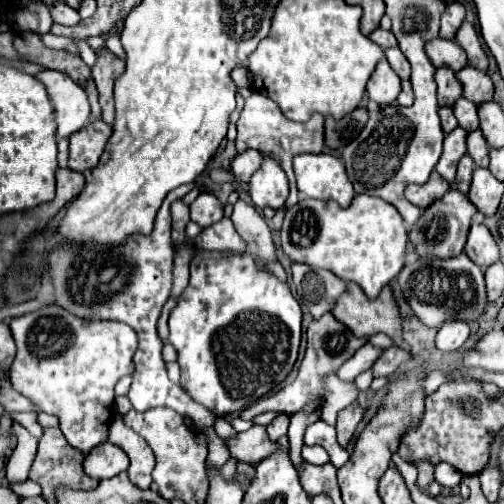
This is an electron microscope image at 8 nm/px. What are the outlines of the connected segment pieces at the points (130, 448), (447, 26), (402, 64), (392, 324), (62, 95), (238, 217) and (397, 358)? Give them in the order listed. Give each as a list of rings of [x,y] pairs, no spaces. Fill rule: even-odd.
[[[116,413],[110,421],[110,429],[108,429],[108,441],[118,445],[120,449],[126,451],[126,455],[130,457],[130,467],[128,467],[128,475],[130,481],[134,485],[138,485],[140,489],[150,487],[152,483],[152,469],[154,469],[154,455],[152,449],[148,447],[148,443],[144,443],[144,439],[140,435],[136,435],[132,429],[128,429],[120,415]]]
[[[454,1],[446,7],[444,15],[442,15],[442,23],[440,23],[440,37],[442,39],[454,39],[460,23],[464,21],[464,7]]]
[[[398,47],[386,49],[386,59],[392,65],[392,69],[398,73],[400,79],[408,79],[410,77],[410,63],[408,63],[408,59],[404,57],[404,53]]]
[[[348,283],[344,295],[340,295],[340,299],[336,301],[332,315],[336,319],[340,319],[348,329],[352,329],[356,337],[372,337],[374,333],[386,333],[392,341],[396,341],[396,345],[400,345],[400,347],[406,345],[402,335],[400,335],[400,313],[398,313],[398,307],[394,303],[390,287],[384,287],[376,299],[368,299],[364,295],[364,291],[360,289],[360,285]]]
[[[42,71],[36,75],[46,85],[46,91],[56,107],[56,123],[58,123],[58,135],[70,137],[72,133],[80,131],[88,123],[90,105],[86,99],[84,89],[68,79],[68,75],[58,71]]]
[[[238,199],[234,203],[234,211],[232,211],[230,219],[232,219],[236,231],[240,233],[240,237],[248,243],[250,255],[254,259],[262,259],[262,261],[276,259],[270,229],[266,225],[264,217],[256,211],[256,207],[252,207],[244,199]]]
[[[390,347],[390,349],[384,349],[384,353],[380,355],[380,359],[374,363],[372,371],[374,371],[374,377],[388,377],[392,375],[400,365],[404,365],[406,361],[410,361],[410,353],[400,349],[400,347]]]

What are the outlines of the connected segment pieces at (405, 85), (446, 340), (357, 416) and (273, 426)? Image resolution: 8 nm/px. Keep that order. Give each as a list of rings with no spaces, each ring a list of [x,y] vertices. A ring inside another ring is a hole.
[[[402,81],[402,93],[398,95],[398,103],[404,107],[410,107],[414,103],[414,93],[410,87],[410,81]]]
[[[444,323],[436,335],[436,347],[442,353],[458,351],[470,335],[470,327],[466,323]]]
[[[352,403],[352,405],[344,407],[342,411],[338,411],[336,431],[338,431],[338,443],[340,443],[340,447],[344,447],[344,449],[348,447],[350,439],[356,433],[358,423],[364,419],[364,413],[366,413],[366,409],[360,407],[358,403]]]
[[[278,415],[266,429],[268,429],[268,437],[272,439],[272,441],[278,441],[280,437],[284,437],[286,433],[288,433],[288,423],[290,423],[290,419],[288,419],[288,415]]]

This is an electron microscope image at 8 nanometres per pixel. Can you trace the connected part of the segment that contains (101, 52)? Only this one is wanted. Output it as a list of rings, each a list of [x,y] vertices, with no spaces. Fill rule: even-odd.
[[[106,47],[98,49],[96,55],[98,55],[98,63],[92,67],[92,77],[100,93],[102,119],[108,125],[112,125],[114,123],[114,81],[118,75],[124,73],[124,63],[116,59]]]

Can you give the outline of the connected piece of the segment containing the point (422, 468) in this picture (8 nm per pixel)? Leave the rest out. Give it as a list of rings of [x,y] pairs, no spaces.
[[[416,461],[414,465],[418,469],[418,485],[428,487],[434,481],[434,465],[428,461]]]

